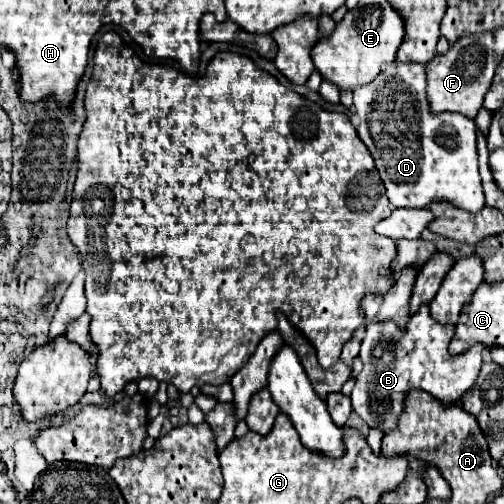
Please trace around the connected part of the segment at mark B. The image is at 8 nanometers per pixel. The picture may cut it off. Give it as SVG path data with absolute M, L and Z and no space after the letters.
M422 303L420 309L410 317L406 329L400 329L394 321L376 321L376 325L366 325L360 349L364 367L356 377L356 385L350 395L354 411L370 427L388 431L394 429L396 419L402 413L402 399L410 389L424 389L444 405L458 401L478 377L484 345L474 345L468 349L468 353L452 355L448 351L452 335L454 327L438 323L430 315L430 307L426 303Z

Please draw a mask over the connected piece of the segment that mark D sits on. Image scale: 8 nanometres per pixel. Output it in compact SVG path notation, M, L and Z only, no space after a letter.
M400 61L384 65L376 81L354 89L354 111L360 117L358 137L376 161L376 169L386 185L386 195L392 207L428 207L434 199L440 199L476 213L484 207L484 193L478 175L476 125L472 119L460 117L460 113L432 113L428 109L426 85L424 65L400 65Z

